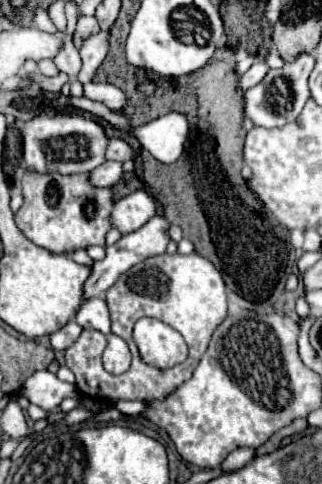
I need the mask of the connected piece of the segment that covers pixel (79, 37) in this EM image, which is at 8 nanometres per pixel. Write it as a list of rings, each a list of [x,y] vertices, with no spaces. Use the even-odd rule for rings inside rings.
[[[79,17],[79,23],[77,23],[77,29],[75,29],[75,35],[73,35],[73,43],[77,49],[83,47],[85,39],[89,39],[91,35],[99,33],[99,25],[97,25],[97,19],[95,17]]]

